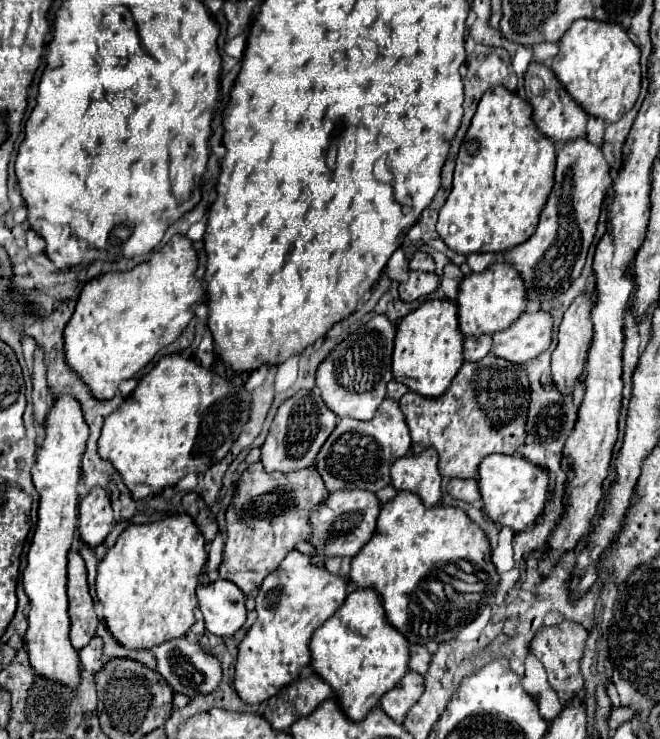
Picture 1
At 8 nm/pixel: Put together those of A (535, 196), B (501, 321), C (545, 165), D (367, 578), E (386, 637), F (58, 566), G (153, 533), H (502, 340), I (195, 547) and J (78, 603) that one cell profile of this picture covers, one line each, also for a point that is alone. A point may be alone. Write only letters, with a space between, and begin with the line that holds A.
A C
B
D
E
F
G I
H
J

